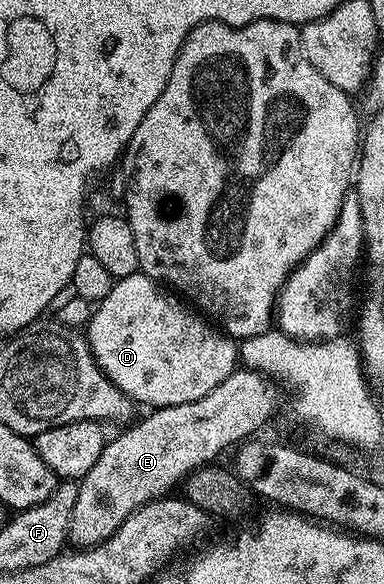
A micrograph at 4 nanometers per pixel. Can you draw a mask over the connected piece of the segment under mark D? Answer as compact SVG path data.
M138 271L131 276L125 276L118 278L111 289L106 299L98 302L98 305L94 308L92 319L86 325L85 334L86 341L89 344L89 348L92 351L92 355L96 360L100 369L108 375L113 383L121 391L132 398L132 400L141 406L145 406L151 409L161 408L163 406L177 406L179 403L195 402L202 398L203 395L207 395L210 391L214 390L223 380L227 379L230 374L234 372L239 363L239 347L236 340L230 337L228 334L222 333L218 328L215 328L200 312L190 309L191 312L183 305L185 304L180 298L175 297L175 300L171 299L171 296L162 286L150 279L149 276Z

